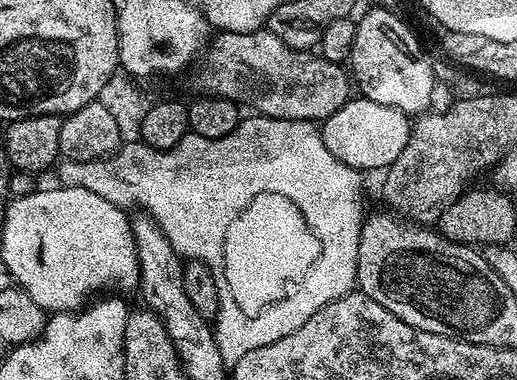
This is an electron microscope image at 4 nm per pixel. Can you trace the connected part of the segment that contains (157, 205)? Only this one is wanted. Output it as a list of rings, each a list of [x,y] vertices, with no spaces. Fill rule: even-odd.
[[[247,115],[239,122],[239,126],[229,135],[225,135],[221,139],[205,139],[201,135],[188,132],[187,136],[181,139],[181,143],[177,143],[177,147],[172,149],[154,149],[149,147],[140,140],[137,142],[129,142],[120,144],[119,148],[111,154],[110,157],[98,157],[95,161],[69,161],[64,160],[58,166],[60,182],[63,185],[72,185],[73,187],[85,187],[85,191],[93,191],[97,195],[101,195],[101,199],[109,199],[109,203],[120,207],[128,207],[127,205],[140,205],[142,212],[155,221],[156,226],[164,233],[166,239],[172,244],[175,252],[187,261],[200,261],[202,265],[206,265],[210,269],[213,279],[217,283],[217,291],[219,292],[219,316],[213,322],[215,331],[215,342],[221,351],[221,359],[224,363],[234,363],[237,359],[241,359],[241,355],[246,355],[248,351],[253,351],[256,347],[265,347],[268,343],[277,343],[277,339],[285,339],[285,335],[293,335],[293,331],[297,331],[297,327],[301,327],[301,323],[313,319],[313,315],[317,315],[317,311],[321,311],[321,307],[325,307],[329,303],[333,303],[337,299],[341,299],[346,293],[352,292],[356,288],[355,272],[357,271],[357,247],[359,246],[359,232],[365,220],[365,212],[363,213],[363,181],[360,170],[349,167],[345,163],[341,163],[330,153],[323,142],[323,134],[318,124],[310,121],[290,121],[289,119],[277,119],[276,117],[265,117],[262,115]]]

